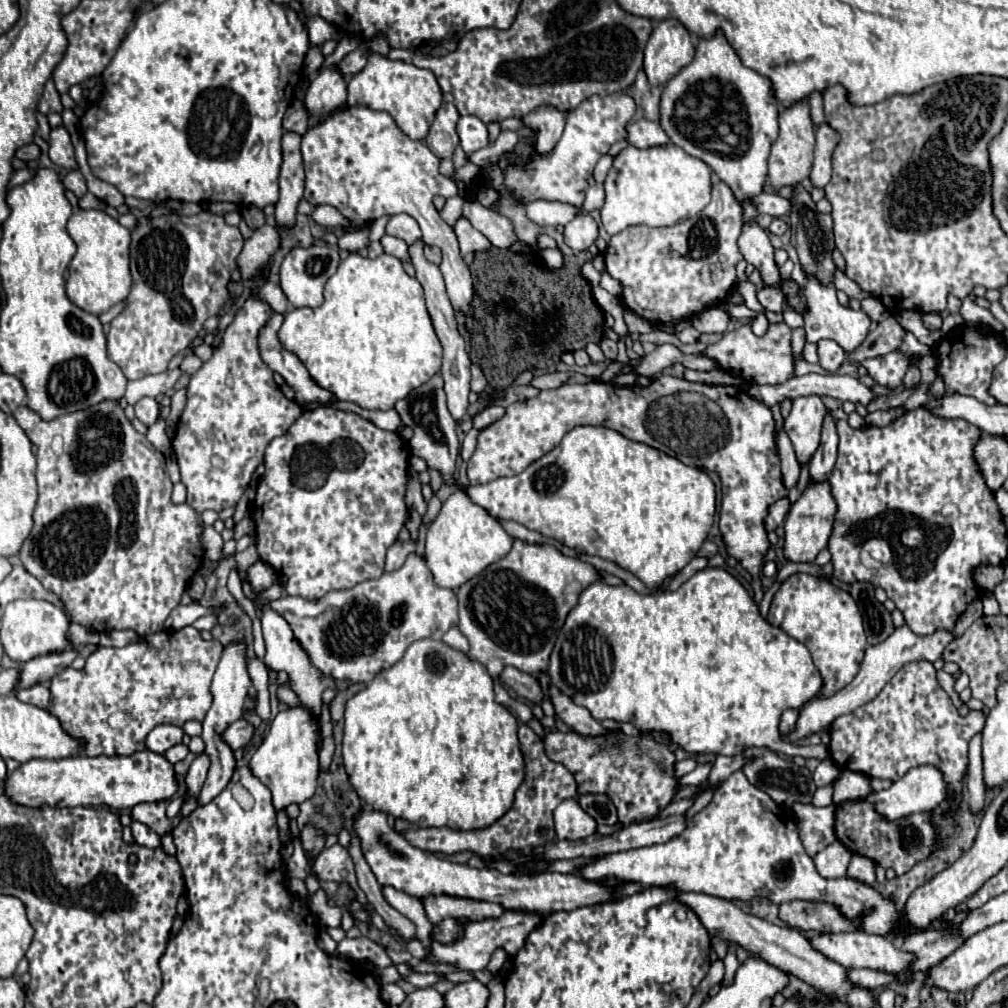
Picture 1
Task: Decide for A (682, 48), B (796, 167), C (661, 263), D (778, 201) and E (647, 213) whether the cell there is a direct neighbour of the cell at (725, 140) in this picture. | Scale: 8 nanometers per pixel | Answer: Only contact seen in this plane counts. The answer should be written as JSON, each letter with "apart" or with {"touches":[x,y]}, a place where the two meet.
{"A":{"touches":[683,67]},"B":{"touches":[771,143]},"C":{"touches":[732,195]},"D":{"touches":[753,201]},"E":{"touches":[693,156]}}

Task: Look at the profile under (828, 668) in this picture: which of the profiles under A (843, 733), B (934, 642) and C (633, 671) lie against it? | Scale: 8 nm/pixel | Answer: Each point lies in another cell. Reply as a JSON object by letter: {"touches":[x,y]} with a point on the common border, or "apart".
{"A":"apart","B":{"touches":[850,680]},"C":{"touches":[806,649]}}

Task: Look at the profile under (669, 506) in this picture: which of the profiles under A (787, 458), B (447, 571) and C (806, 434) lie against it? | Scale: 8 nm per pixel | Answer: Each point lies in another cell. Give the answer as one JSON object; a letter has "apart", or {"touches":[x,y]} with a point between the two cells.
{"A":"apart","B":{"touches":[478,505]},"C":"apart"}

